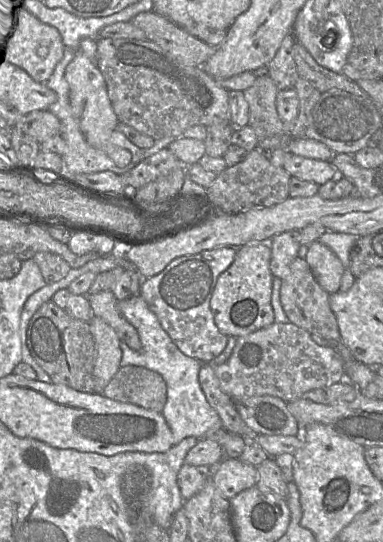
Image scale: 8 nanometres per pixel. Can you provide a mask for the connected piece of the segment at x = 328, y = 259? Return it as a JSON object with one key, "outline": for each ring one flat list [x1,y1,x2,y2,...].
{"outline":[[318,240,310,244,306,257,315,279,329,294,339,291,344,267,336,254]]}

